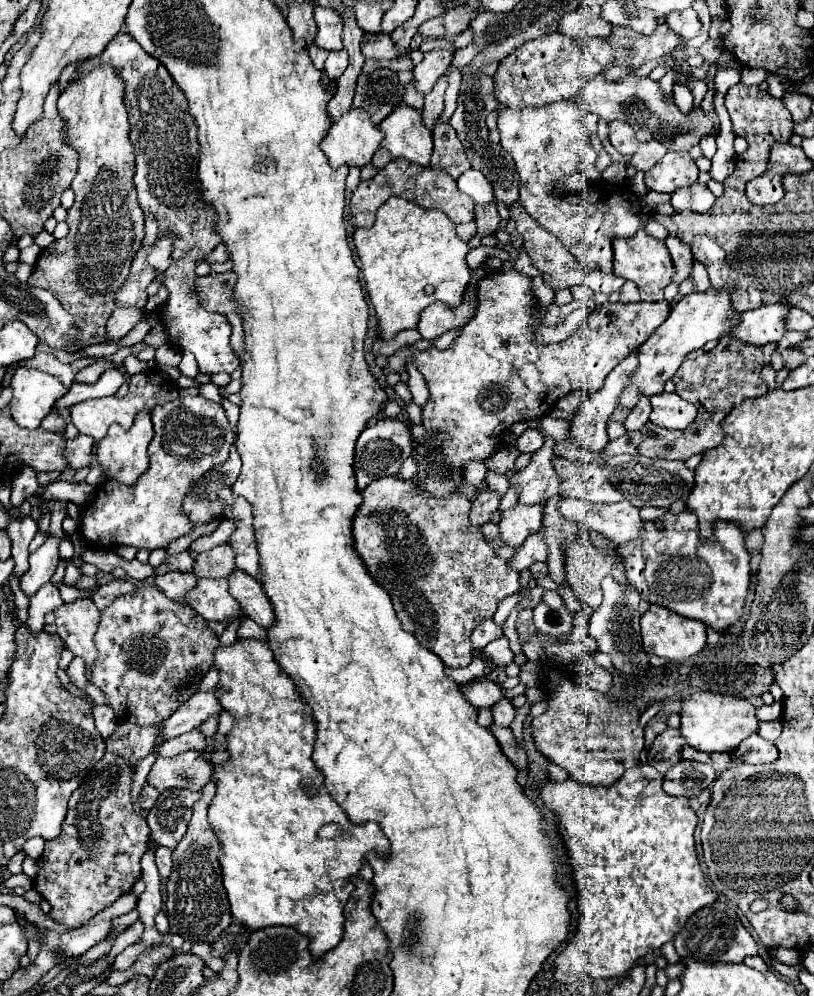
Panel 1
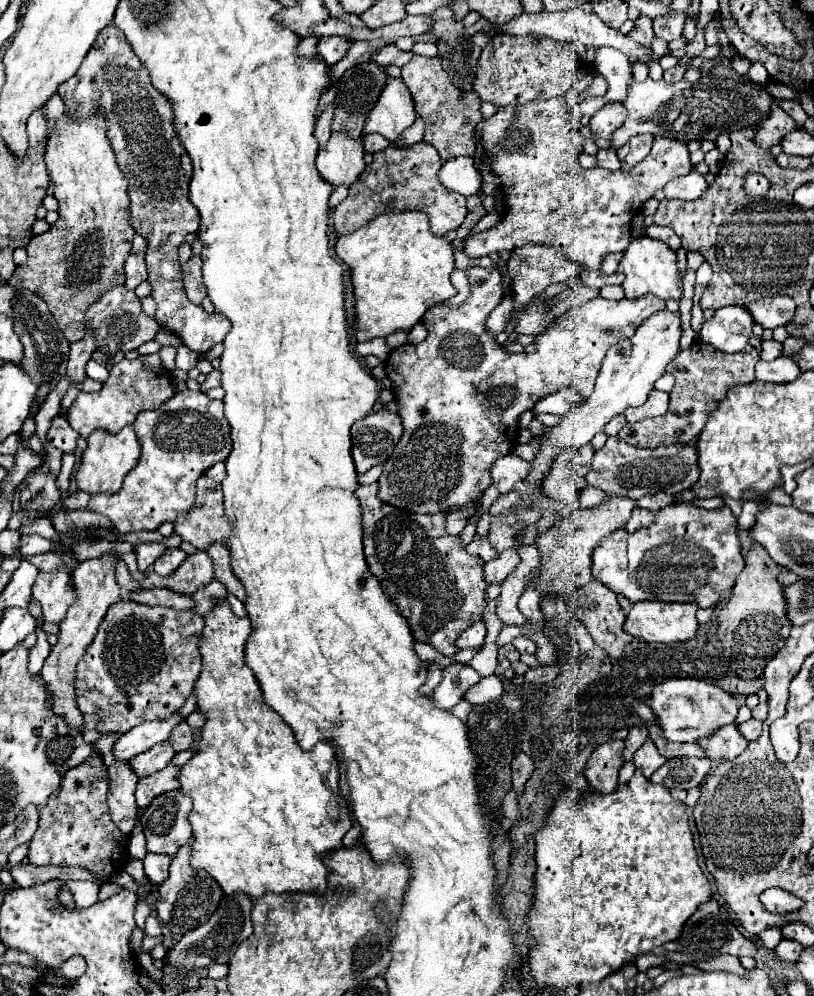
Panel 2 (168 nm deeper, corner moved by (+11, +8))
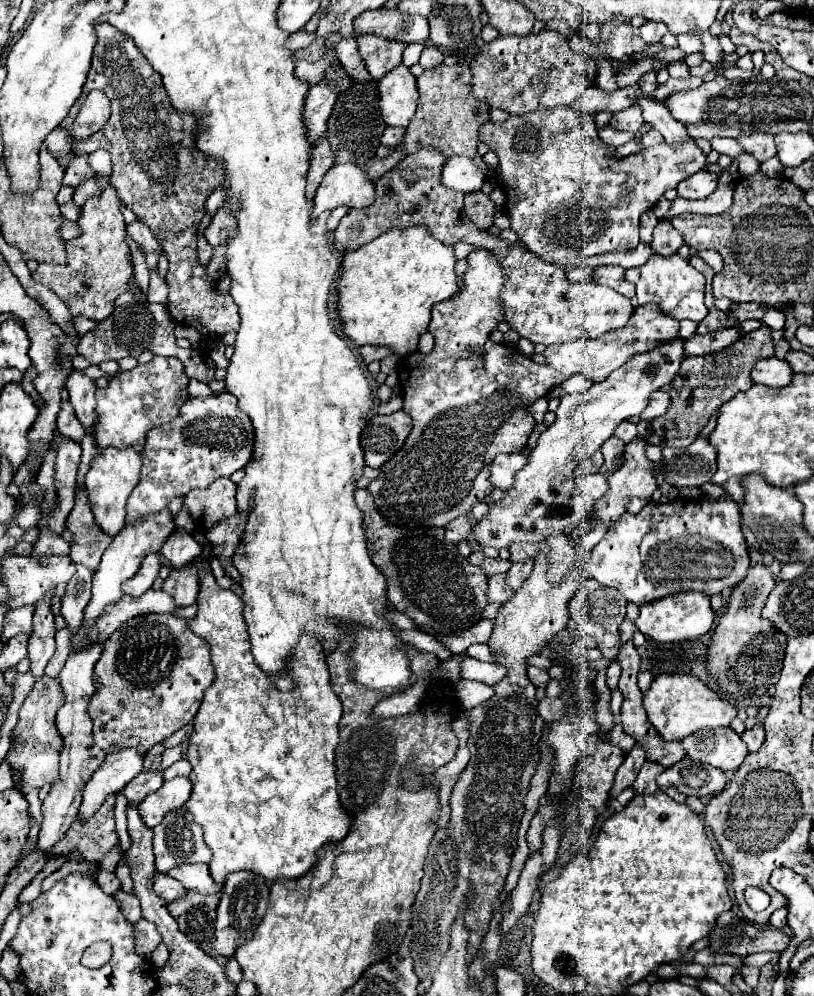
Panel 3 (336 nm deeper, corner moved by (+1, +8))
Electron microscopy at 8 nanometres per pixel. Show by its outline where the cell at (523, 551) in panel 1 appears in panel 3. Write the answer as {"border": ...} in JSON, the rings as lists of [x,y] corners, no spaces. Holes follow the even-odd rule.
{"border":[[[495,574],[489,578],[489,588],[487,588],[487,604],[493,602],[507,602],[515,592],[507,588],[505,584],[505,574]]]}

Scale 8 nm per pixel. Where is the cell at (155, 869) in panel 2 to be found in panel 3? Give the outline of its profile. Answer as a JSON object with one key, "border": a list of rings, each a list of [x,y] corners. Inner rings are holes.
{"border":[[[183,864],[173,868],[169,876],[179,880],[185,888],[201,892],[201,894],[219,894],[223,888],[223,884],[217,884],[211,878],[207,864]]]}

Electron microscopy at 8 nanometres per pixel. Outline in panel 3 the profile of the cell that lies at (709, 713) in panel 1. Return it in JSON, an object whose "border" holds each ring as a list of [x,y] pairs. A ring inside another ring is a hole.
{"border":[[[665,674],[653,678],[649,690],[643,694],[643,708],[651,726],[667,742],[681,740],[703,728],[729,726],[729,722],[737,716],[737,708],[731,700],[721,698],[699,678],[693,678],[689,674]]]}

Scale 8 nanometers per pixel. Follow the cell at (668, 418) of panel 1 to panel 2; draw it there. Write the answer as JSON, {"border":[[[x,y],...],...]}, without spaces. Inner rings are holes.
{"border":[[[651,390],[649,400],[643,406],[637,408],[629,408],[625,412],[629,422],[637,422],[637,420],[645,420],[645,418],[653,418],[653,416],[663,416],[669,412],[669,394],[667,392],[659,392],[659,390]]]}

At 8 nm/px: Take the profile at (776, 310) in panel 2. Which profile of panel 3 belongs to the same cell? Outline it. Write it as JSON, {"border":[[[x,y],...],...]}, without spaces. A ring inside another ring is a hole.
{"border":[[[737,304],[733,306],[733,314],[737,320],[761,320],[763,312],[767,312],[767,306],[757,306],[757,304]]]}

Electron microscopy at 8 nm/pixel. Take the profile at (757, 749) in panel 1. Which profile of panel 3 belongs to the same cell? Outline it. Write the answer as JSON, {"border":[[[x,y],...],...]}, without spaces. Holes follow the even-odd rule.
{"border":[[[705,728],[693,736],[685,736],[681,746],[689,758],[713,764],[723,772],[737,770],[747,756],[741,736],[737,736],[731,728]]]}

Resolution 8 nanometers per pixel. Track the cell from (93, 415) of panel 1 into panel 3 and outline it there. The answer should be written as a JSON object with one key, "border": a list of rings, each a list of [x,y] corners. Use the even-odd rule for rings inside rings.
{"border":[[[153,356],[151,362],[139,364],[131,372],[123,372],[113,378],[107,388],[97,388],[97,414],[99,422],[95,424],[95,440],[101,448],[115,446],[119,450],[135,448],[141,452],[145,446],[145,436],[151,428],[161,426],[173,420],[185,404],[189,378],[185,376],[185,366],[177,358]]]}

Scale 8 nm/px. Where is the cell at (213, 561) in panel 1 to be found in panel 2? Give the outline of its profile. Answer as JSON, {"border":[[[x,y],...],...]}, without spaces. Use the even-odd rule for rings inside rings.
{"border":[[[195,552],[195,554],[187,556],[187,560],[171,576],[161,578],[153,572],[147,578],[143,578],[139,584],[141,584],[141,590],[163,586],[163,588],[171,588],[171,590],[177,590],[183,594],[187,594],[187,592],[193,594],[195,590],[207,586],[211,580],[213,580],[211,558],[207,556],[207,552]]]}

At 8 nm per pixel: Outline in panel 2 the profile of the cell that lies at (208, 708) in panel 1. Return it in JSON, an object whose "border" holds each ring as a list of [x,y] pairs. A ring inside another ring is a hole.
{"border":[[[175,712],[175,716],[169,716],[169,720],[155,720],[147,724],[137,724],[131,728],[131,732],[125,732],[119,742],[113,748],[113,754],[117,760],[131,760],[133,756],[149,750],[151,746],[167,740],[171,736],[171,730],[181,722],[181,712]]]}

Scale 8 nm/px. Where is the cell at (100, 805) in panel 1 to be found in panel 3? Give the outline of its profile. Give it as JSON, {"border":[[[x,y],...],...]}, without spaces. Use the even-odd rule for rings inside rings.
{"border":[[[109,796],[89,822],[73,822],[67,834],[53,846],[51,856],[77,854],[87,862],[101,862],[103,856],[119,842],[115,832],[113,808],[115,796]]]}

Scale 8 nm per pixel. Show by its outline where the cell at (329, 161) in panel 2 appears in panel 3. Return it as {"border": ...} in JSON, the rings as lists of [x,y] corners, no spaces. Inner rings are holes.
{"border":[[[335,164],[315,194],[311,220],[339,206],[367,208],[373,204],[373,194],[373,184],[365,178],[361,164]]]}

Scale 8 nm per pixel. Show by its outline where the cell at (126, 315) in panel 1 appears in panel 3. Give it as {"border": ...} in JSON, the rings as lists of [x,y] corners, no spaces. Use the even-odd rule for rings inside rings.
{"border":[[[71,372],[69,380],[65,382],[69,390],[69,400],[77,412],[79,422],[83,424],[85,432],[93,436],[93,424],[97,422],[95,414],[95,384],[91,378],[83,376],[83,372]]]}

